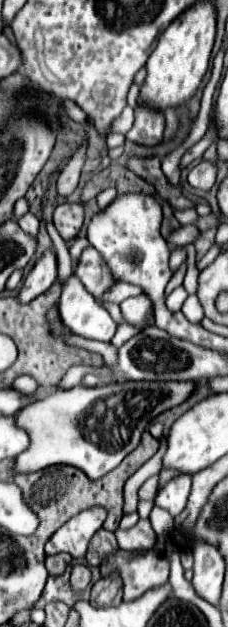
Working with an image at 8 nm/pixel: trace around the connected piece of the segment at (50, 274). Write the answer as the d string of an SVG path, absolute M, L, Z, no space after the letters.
M49 250L49 252L45 252L41 256L41 260L31 268L27 278L23 280L23 286L21 286L19 294L17 294L17 300L21 304L27 304L27 302L35 300L55 280L57 280L57 260L55 260L55 252Z

